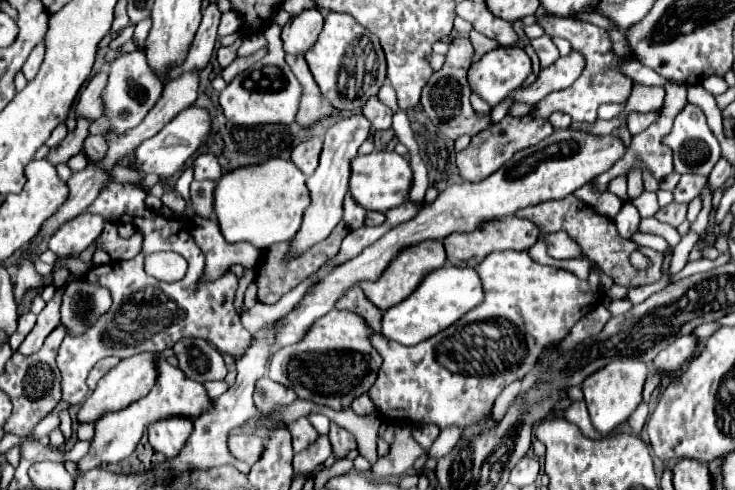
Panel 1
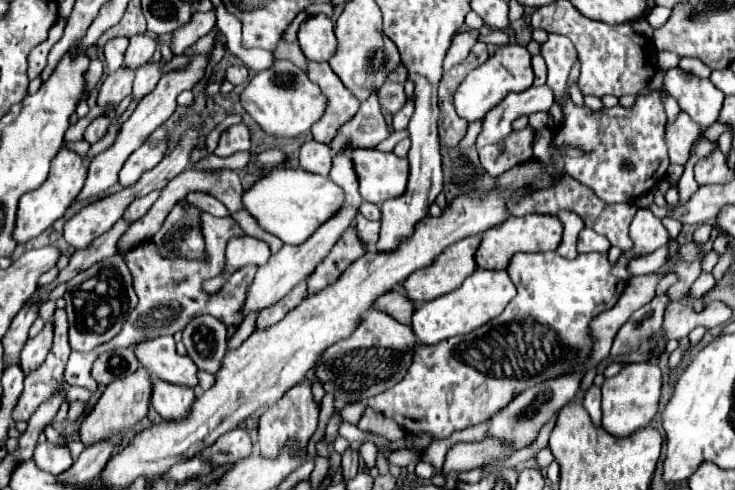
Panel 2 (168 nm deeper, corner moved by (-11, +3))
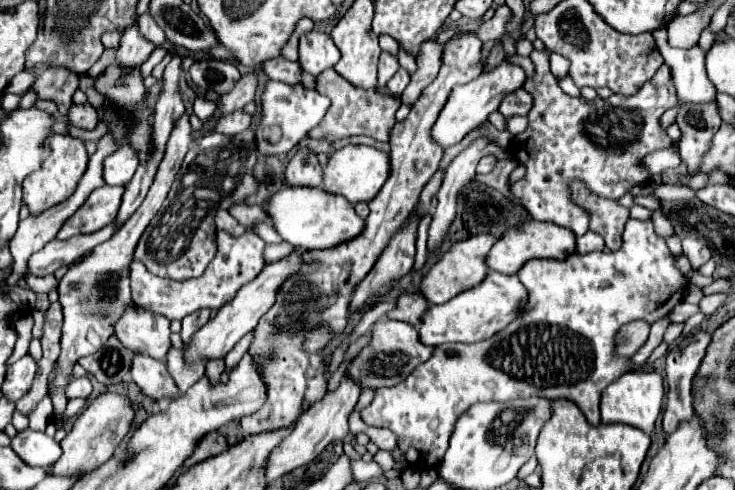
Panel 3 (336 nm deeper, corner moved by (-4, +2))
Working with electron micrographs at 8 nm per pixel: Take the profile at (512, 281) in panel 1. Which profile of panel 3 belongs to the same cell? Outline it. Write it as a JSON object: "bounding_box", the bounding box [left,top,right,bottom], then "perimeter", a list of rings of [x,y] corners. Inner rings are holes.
{"bounding_box":[362,219,686,469],"perimeter":[[[630,219],[625,225],[622,240],[622,249],[614,253],[570,253],[564,259],[536,259],[524,263],[524,267],[518,271],[518,279],[528,291],[526,309],[514,321],[510,321],[504,331],[498,331],[486,341],[436,345],[432,357],[416,367],[404,383],[384,387],[374,393],[372,403],[362,409],[364,423],[394,431],[400,437],[398,447],[406,453],[408,463],[416,469],[436,467],[442,461],[458,417],[478,401],[502,403],[532,395],[570,399],[580,407],[590,425],[598,425],[602,389],[632,367],[630,359],[614,355],[614,335],[618,327],[634,319],[654,323],[656,319],[668,315],[668,311],[672,311],[672,307],[684,299],[686,291],[686,277],[674,267],[674,257],[666,247],[666,241],[656,235],[652,221]],[[492,363],[512,363],[512,377],[504,369],[492,369]]]}

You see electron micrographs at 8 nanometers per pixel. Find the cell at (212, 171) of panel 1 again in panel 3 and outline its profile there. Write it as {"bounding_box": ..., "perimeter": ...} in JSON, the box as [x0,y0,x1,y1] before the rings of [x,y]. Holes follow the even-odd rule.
{"bounding_box":[216,109,250,137],"perimeter":[[[238,109],[238,113],[232,113],[232,115],[226,115],[218,121],[216,125],[216,133],[224,133],[228,137],[234,137],[236,133],[242,133],[246,131],[250,125],[250,115],[246,115],[242,109]]]}

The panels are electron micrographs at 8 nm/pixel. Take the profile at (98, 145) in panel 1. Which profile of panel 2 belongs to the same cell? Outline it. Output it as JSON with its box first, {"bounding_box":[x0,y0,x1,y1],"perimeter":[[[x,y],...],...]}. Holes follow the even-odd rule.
{"bounding_box":[85,116,109,144],"perimeter":[[[97,116],[97,118],[87,126],[87,130],[85,130],[85,140],[87,140],[89,144],[95,144],[99,138],[105,136],[107,126],[109,126],[109,118]]]}

